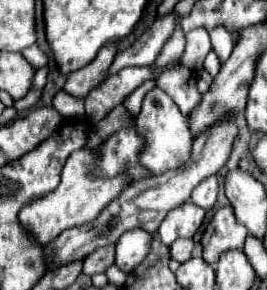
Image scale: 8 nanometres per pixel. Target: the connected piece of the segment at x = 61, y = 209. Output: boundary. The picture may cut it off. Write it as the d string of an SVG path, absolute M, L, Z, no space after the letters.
M75 150L63 166L61 184L53 192L45 194L41 198L33 198L29 204L25 204L19 210L19 224L33 236L33 240L37 244L43 246L43 244L51 242L53 238L57 238L63 230L95 220L95 216L111 200L115 200L123 192L123 188L129 184L129 182L125 182L125 178L111 178L111 180L87 178L87 172L93 166L93 162L95 162L93 150Z

